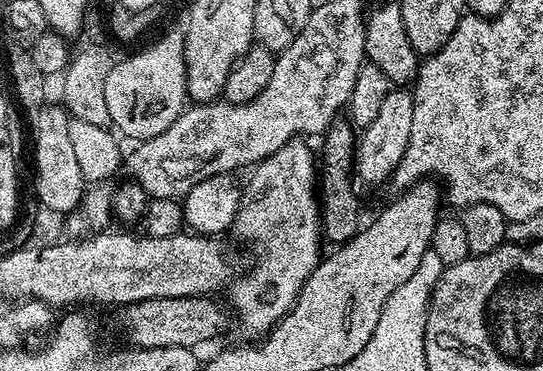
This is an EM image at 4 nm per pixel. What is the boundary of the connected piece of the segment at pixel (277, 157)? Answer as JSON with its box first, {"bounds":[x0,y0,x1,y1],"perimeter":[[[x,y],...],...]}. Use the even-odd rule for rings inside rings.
{"bounds":[230,137,321,336],"perimeter":[[[302,137],[294,138],[254,167],[255,175],[247,190],[245,186],[242,191],[239,211],[235,213],[233,234],[241,241],[255,245],[255,263],[248,274],[240,273],[230,283],[230,309],[233,314],[235,309],[240,328],[247,334],[255,334],[251,336],[266,336],[291,311],[305,280],[309,280],[313,268],[317,268],[321,261],[321,198],[317,193],[317,154],[303,142],[306,141]]]}

